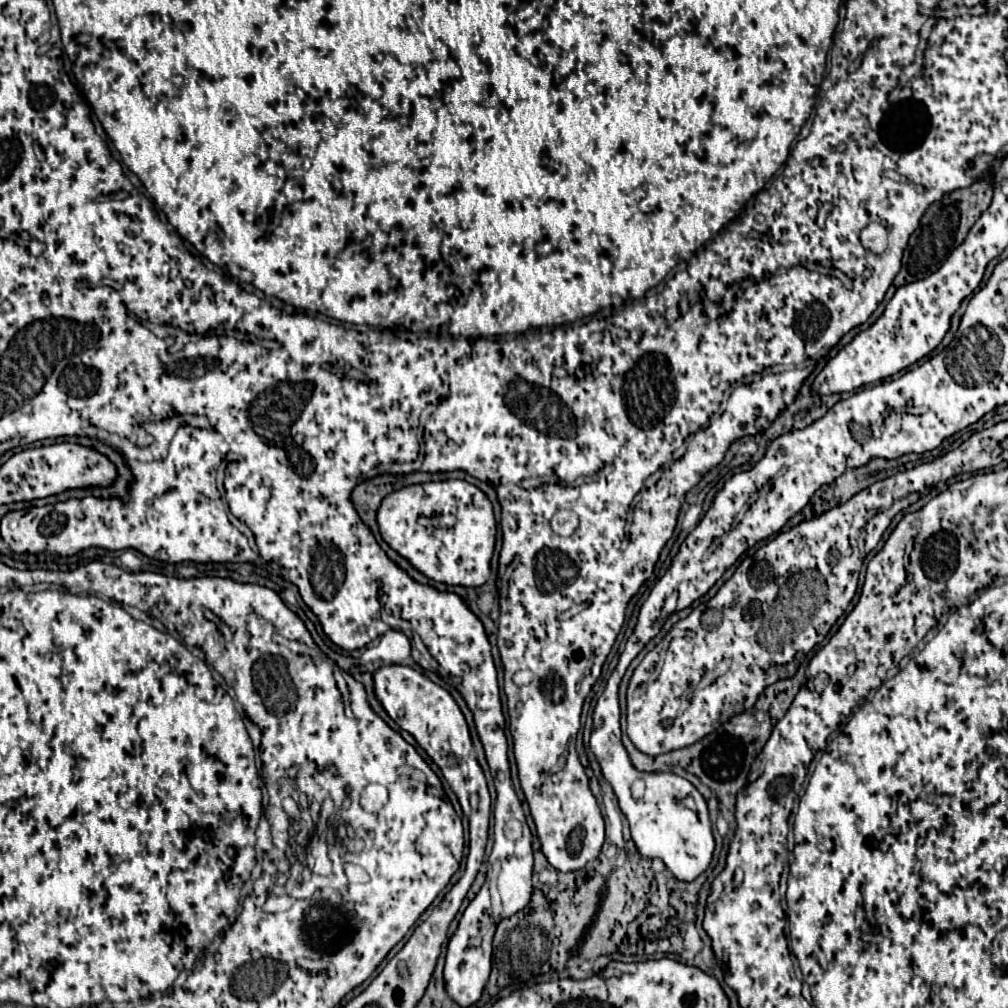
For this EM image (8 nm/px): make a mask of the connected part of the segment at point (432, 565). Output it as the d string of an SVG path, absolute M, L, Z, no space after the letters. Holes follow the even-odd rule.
M431 481L431 483L421 483L421 485L411 485L403 487L399 491L389 493L383 501L381 507L377 509L377 525L383 541L397 551L401 557L405 557L417 571L421 571L425 577L445 583L445 585L461 585L461 587L481 587L489 581L491 577L491 559L495 551L495 535L497 535L497 523L493 517L491 501L485 497L483 491L479 491L475 485L467 481ZM439 515L453 515L457 521L453 527L445 527L439 523L419 523L421 517L433 519Z

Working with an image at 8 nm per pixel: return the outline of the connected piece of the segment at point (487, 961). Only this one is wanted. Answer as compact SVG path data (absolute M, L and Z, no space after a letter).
M485 883L483 889L477 893L477 897L469 903L465 909L459 927L455 935L449 941L447 949L447 961L445 961L445 989L453 1001L457 1001L461 1007L473 1005L489 979L491 973L491 955L493 955L493 935L495 935L495 917L493 917L493 905L489 895L489 885Z

